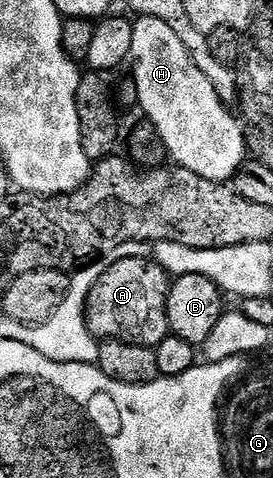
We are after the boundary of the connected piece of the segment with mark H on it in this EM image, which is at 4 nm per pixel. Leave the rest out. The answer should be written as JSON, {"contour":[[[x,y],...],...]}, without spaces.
{"contour":[[[138,17],[133,22],[133,31],[131,79],[138,86],[137,106],[146,114],[145,118],[156,131],[160,145],[168,157],[169,154],[173,157],[172,161],[176,165],[195,172],[195,176],[203,176],[203,180],[228,183],[247,161],[247,139],[238,115],[229,111],[232,109],[219,96],[219,92],[215,92],[211,80],[207,80],[207,76],[199,72],[195,60],[191,60],[183,40],[179,40],[179,36],[175,36],[175,32],[171,32],[170,26],[163,24],[163,20]]]}

